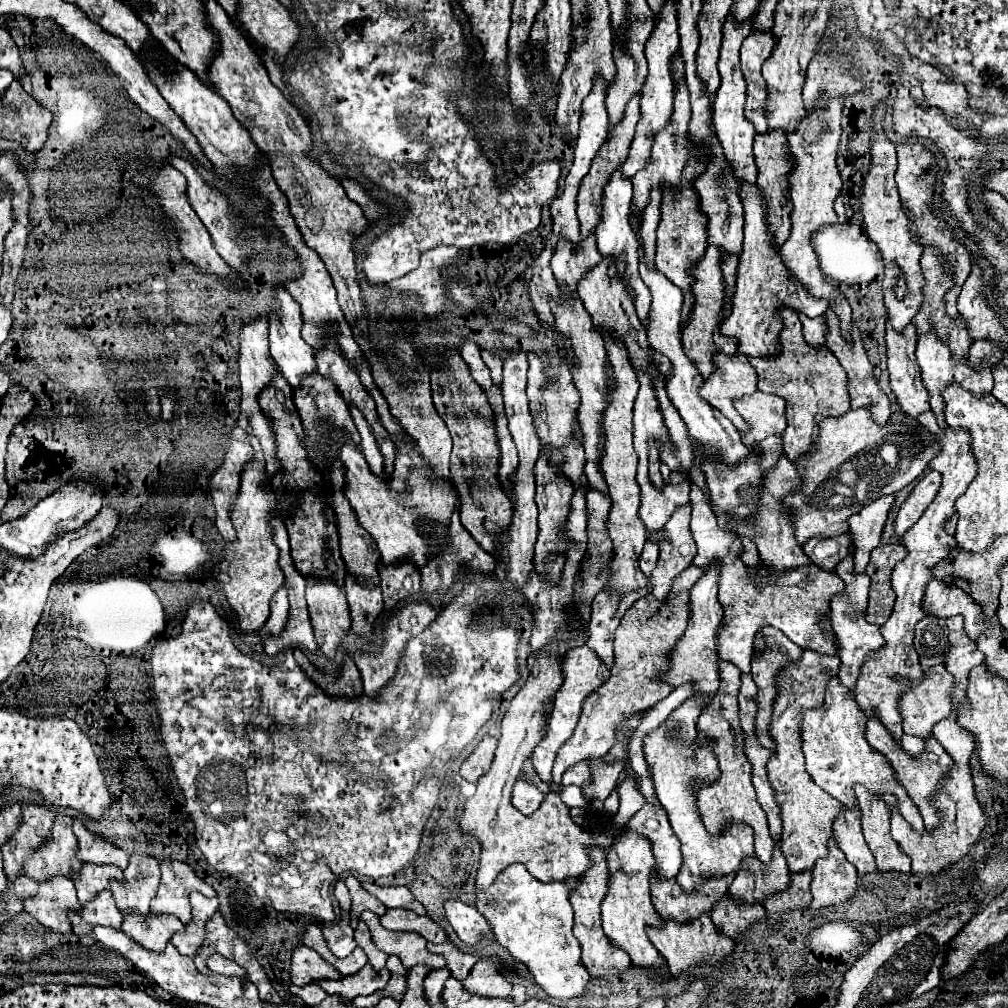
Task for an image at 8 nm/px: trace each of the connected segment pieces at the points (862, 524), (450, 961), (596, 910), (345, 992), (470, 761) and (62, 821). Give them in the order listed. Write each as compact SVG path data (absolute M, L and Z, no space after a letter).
M895 494L879 496L875 502L865 506L857 516L849 518L849 532L853 534L853 544L855 544L853 560L855 560L857 572L865 572L869 554L881 540L881 532L887 522L893 500L895 500Z
M443 942L443 944L429 944L429 950L433 950L433 952L437 952L437 954L441 954L441 956L445 956L445 960L447 960L447 968L451 970L451 974L455 976L455 978L467 978L467 974L469 974L469 970L473 968L473 964L479 960L479 956L475 956L475 954L465 954L465 952L461 952L453 942Z
M589 846L589 858L593 860L593 866L581 876L581 886L573 888L573 892L569 894L569 902L571 902L573 912L575 912L573 934L581 942L581 950L583 950L581 962L589 970L591 978L605 980L607 976L615 976L617 972L627 970L631 966L631 958L629 958L629 954L625 954L625 950L619 950L609 942L609 938L603 934L603 926L601 926L601 908L599 908L599 904L601 904L607 892L609 877L605 850L601 850L601 846Z
M365 964L359 972L345 976L337 982L323 982L325 992L339 994L343 998L357 998L357 996L369 996L381 988L385 988L389 982L389 970L383 968L375 972L369 964Z
M485 736L475 752L461 764L459 774L467 780L467 782L477 782L491 766L493 756L495 756L495 748L497 748L497 740L493 736Z
M59 810L55 814L53 830L47 840L25 858L25 874L31 874L31 878L37 882L51 878L53 874L69 876L69 870L73 870L77 862L77 838L71 830L71 824L73 818L67 812Z

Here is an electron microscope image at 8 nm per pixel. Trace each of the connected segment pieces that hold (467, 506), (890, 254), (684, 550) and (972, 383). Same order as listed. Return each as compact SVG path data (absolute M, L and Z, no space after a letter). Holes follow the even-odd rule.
M449 350L445 370L431 370L433 404L439 416L445 420L451 438L451 480L459 492L461 522L469 534L481 544L483 550L495 556L497 538L509 530L509 518L513 514L511 500L499 482L499 444L495 434L493 410L487 404L485 392L473 382L469 368L459 358L459 352Z
M881 102L873 114L873 128L871 134L875 142L871 144L871 166L869 174L865 176L865 188L861 196L861 212L865 218L867 234L877 242L881 254L883 254L883 264L885 264L885 278L883 278L883 294L885 294L885 308L889 314L889 324L893 330L903 332L903 328L911 322L913 314L917 312L917 302L921 302L921 286L923 286L923 272L919 266L919 258L923 254L923 248L913 242L913 234L909 232L909 216L905 214L905 208L901 206L899 194L897 194L897 184L895 184L895 170L897 170L897 156L895 156L895 146L885 140L883 134L883 118L885 118L885 108L887 104ZM897 280L905 280L907 284L907 294L899 300L895 294Z
M691 504L679 506L669 522L663 526L667 540L659 542L659 560L655 570L651 572L651 584L653 584L653 596L661 602L667 600L667 594L671 590L671 584L675 576L679 576L687 566L691 566L695 558L695 542L689 530L689 518L691 518Z
M925 334L925 338L919 338L917 342L917 362L919 362L919 368L921 368L921 378L923 378L923 384L925 388L929 390L929 404L931 404L931 410L935 412L937 416L937 424L945 430L949 428L949 424L945 422L945 400L943 400L943 390L951 384L959 384L961 388L969 390L971 394L975 396L985 396L985 394L991 394L993 390L993 374L973 374L969 370L969 362L963 362L961 366L957 366L949 354L949 348L945 344L941 344L941 340L937 338L937 334Z

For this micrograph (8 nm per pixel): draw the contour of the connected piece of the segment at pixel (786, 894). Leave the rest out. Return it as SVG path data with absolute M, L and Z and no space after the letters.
M803 870L801 874L789 874L789 876L791 876L791 882L783 892L769 894L763 900L767 914L791 910L791 908L803 908L803 906L811 904L811 892L809 892L811 872Z

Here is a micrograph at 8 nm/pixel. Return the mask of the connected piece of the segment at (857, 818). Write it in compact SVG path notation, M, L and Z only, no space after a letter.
M841 806L841 814L833 822L833 834L837 834L837 844L849 858L849 862L857 868L859 876L867 872L875 872L873 854L861 834L861 810L859 806L849 808Z

